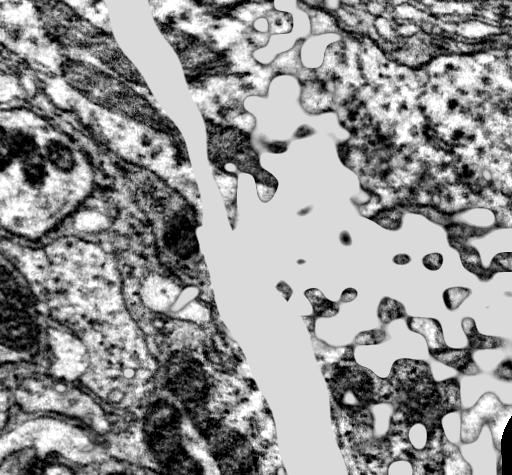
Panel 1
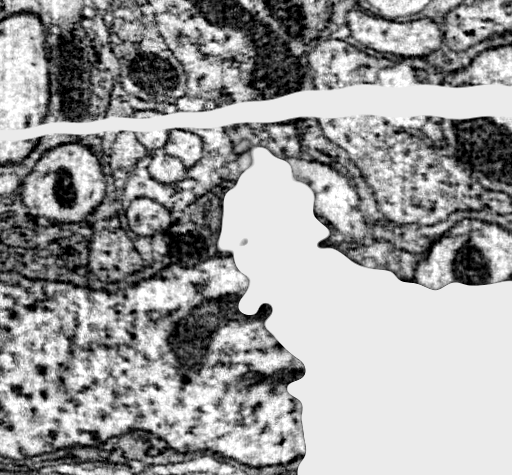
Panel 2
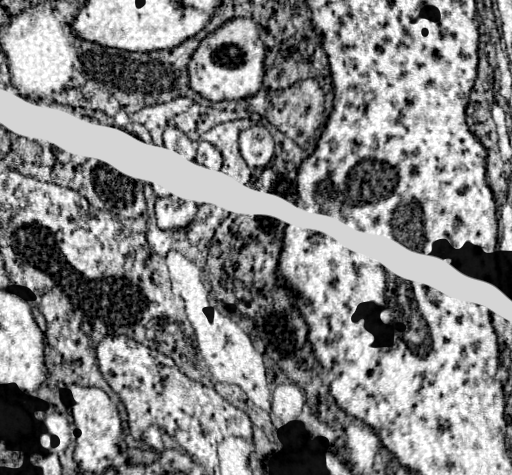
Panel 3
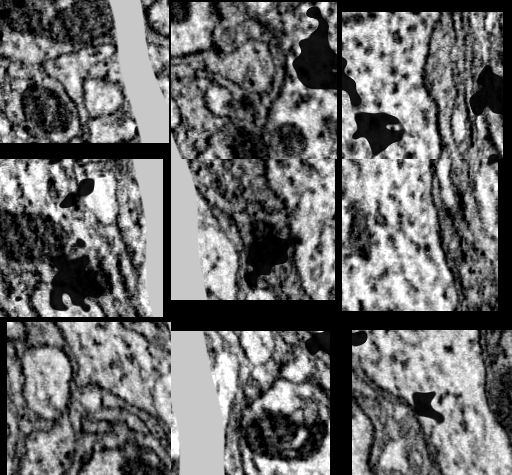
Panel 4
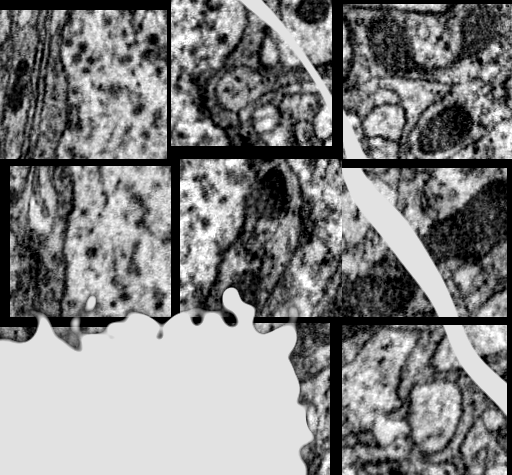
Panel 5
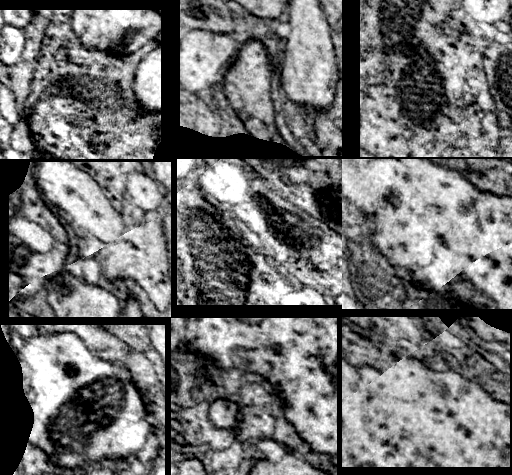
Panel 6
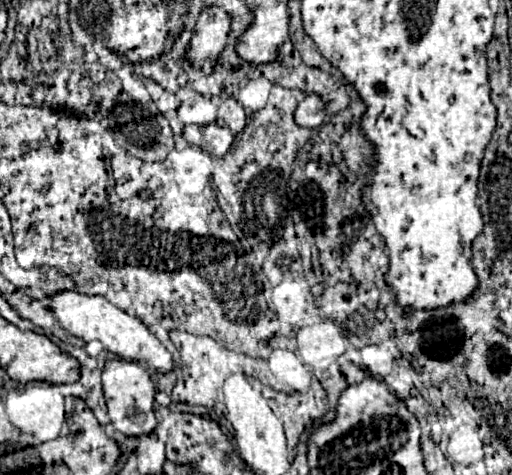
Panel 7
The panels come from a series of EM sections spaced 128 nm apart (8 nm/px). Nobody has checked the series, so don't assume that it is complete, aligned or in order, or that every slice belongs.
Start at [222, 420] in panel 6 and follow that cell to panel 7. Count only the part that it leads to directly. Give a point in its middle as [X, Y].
[310, 113]

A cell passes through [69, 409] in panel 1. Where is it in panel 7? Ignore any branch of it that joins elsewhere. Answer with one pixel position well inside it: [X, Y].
[129, 395]

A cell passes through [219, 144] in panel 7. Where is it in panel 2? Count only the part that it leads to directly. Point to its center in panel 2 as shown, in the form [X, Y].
[188, 147]

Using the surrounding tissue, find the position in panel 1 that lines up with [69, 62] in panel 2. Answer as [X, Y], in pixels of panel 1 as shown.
[426, 410]

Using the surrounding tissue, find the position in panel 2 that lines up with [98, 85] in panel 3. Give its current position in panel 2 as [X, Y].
[82, 53]

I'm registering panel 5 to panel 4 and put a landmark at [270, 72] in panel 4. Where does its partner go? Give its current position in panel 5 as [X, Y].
[224, 92]

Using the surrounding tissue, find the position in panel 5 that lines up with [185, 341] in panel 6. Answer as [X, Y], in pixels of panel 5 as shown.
[218, 198]

